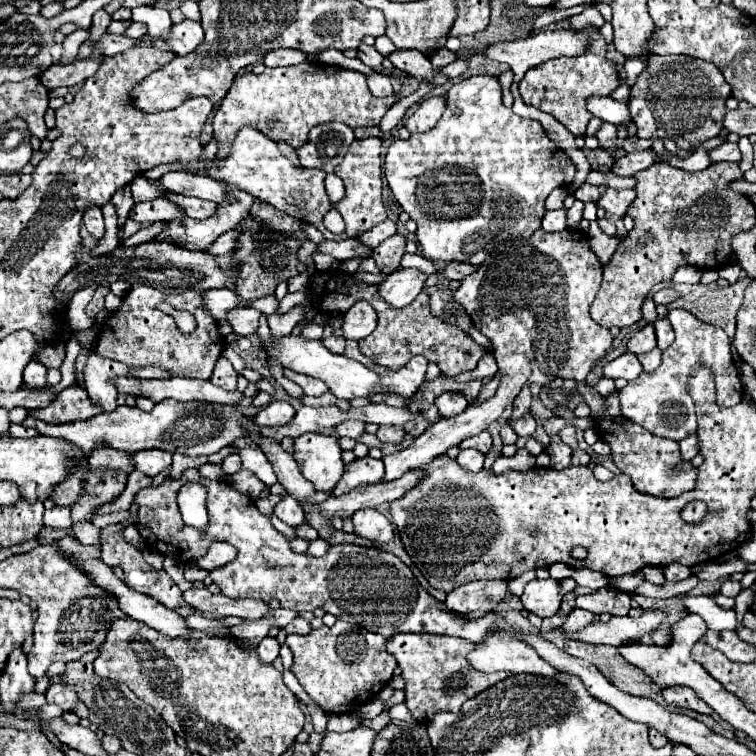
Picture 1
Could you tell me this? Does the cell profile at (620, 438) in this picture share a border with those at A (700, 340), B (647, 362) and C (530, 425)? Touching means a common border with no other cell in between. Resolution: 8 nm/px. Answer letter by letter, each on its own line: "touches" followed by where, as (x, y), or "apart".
A: touches (638, 423)
B: apart
C: apart

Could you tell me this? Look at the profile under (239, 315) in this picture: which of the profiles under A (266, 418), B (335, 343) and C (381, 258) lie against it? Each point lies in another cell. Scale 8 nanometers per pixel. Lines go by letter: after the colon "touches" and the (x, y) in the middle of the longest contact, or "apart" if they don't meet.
A: apart
B: apart
C: apart

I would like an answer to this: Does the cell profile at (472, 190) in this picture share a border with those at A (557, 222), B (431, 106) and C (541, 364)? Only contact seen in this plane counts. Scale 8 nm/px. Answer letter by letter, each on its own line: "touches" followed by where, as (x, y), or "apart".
A: touches (542, 218)
B: touches (437, 121)
C: touches (506, 239)

